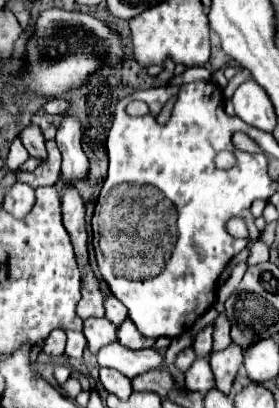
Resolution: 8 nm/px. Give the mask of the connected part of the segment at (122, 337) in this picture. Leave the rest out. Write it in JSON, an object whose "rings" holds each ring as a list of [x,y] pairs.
{"rings":[[[126,319],[120,327],[118,327],[118,341],[128,347],[128,349],[144,349],[144,347],[154,347],[156,339],[148,339],[148,337],[142,337],[142,333],[138,333],[136,325]]]}

